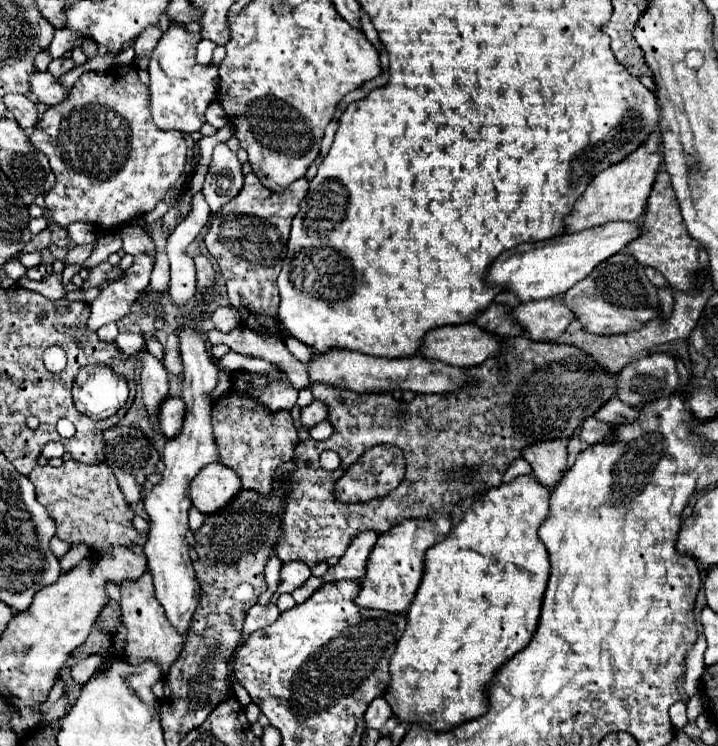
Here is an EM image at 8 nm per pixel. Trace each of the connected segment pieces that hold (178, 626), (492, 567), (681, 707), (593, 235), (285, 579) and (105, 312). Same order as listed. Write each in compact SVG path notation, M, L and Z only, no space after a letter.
M181 324L179 328L179 352L183 360L183 402L187 408L183 430L177 438L165 442L163 452L163 478L159 484L153 486L151 492L145 494L143 504L145 512L149 516L149 532L145 542L145 556L149 564L149 572L153 576L155 584L155 596L159 604L165 608L165 614L169 622L175 626L175 630L181 636L187 636L189 624L193 618L193 612L199 604L199 582L195 580L195 570L189 558L189 544L185 540L185 534L189 530L187 514L191 508L189 498L189 484L197 472L213 462L219 460L219 452L213 438L213 424L211 424L211 404L209 404L209 392L217 386L217 366L211 362L205 338L199 334L199 330L191 324Z
M519 476L511 484L501 484L497 488L491 488L481 500L477 500L463 516L463 520L453 528L445 540L437 542L433 548L427 550L425 554L425 576L421 580L421 586L413 598L413 604L409 606L407 612L407 628L397 644L397 650L393 658L389 660L389 672L391 672L391 682L385 692L385 700L389 702L393 716L399 722L409 722L409 724L419 724L427 726L427 730L453 730L455 726L473 720L477 716L483 716L489 708L489 688L495 682L495 672L511 660L517 652L521 652L529 640L533 638L537 624L539 624L539 614L541 614L541 604L543 604L543 592L547 588L547 578L549 578L549 556L545 552L545 544L541 544L537 530L541 522L549 514L549 492L533 478L533 476Z
M685 700L675 702L675 704L671 706L671 722L673 722L673 726L675 726L677 730L683 730L685 724L689 722L689 720L687 720L687 714L685 714L685 708L687 708L687 702L685 702Z
M613 222L603 224L601 228L589 228L575 234L563 234L557 238L519 244L513 250L503 252L489 268L487 282L501 284L507 290L515 292L521 302L543 300L549 296L565 294L573 284L583 280L597 264L607 260L613 254L619 254L629 242L643 234L641 222Z
M297 560L297 562L283 564L283 568L281 568L281 582L279 582L277 592L272 595L270 602L276 604L277 599L283 592L293 592L301 584L305 584L309 576L311 576L311 570L309 570L309 566L305 562Z
M137 254L133 266L117 282L105 284L99 298L91 304L87 330L99 330L103 324L117 322L129 314L137 294L149 284L155 258L151 254Z

